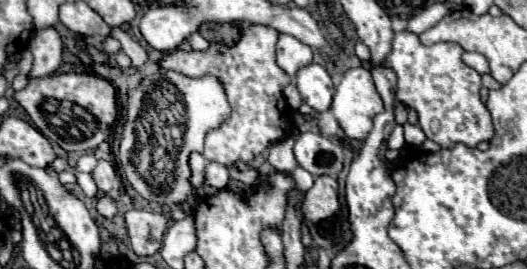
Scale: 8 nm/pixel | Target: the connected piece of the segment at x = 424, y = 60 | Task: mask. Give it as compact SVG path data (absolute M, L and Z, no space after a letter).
M398 32L386 60L386 64L398 74L396 98L408 108L418 110L420 128L426 138L440 144L440 148L452 148L460 142L476 146L478 142L490 140L494 134L490 112L480 100L480 74L462 64L462 52L464 50L452 42L424 46L416 34Z

